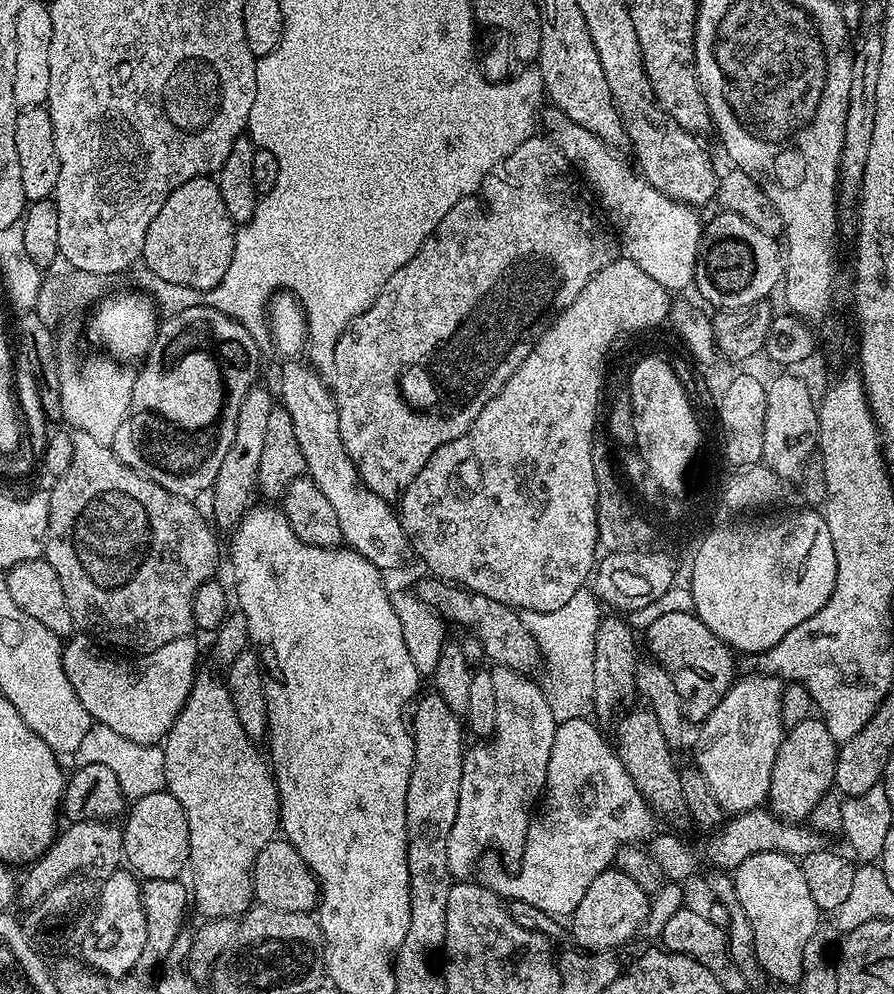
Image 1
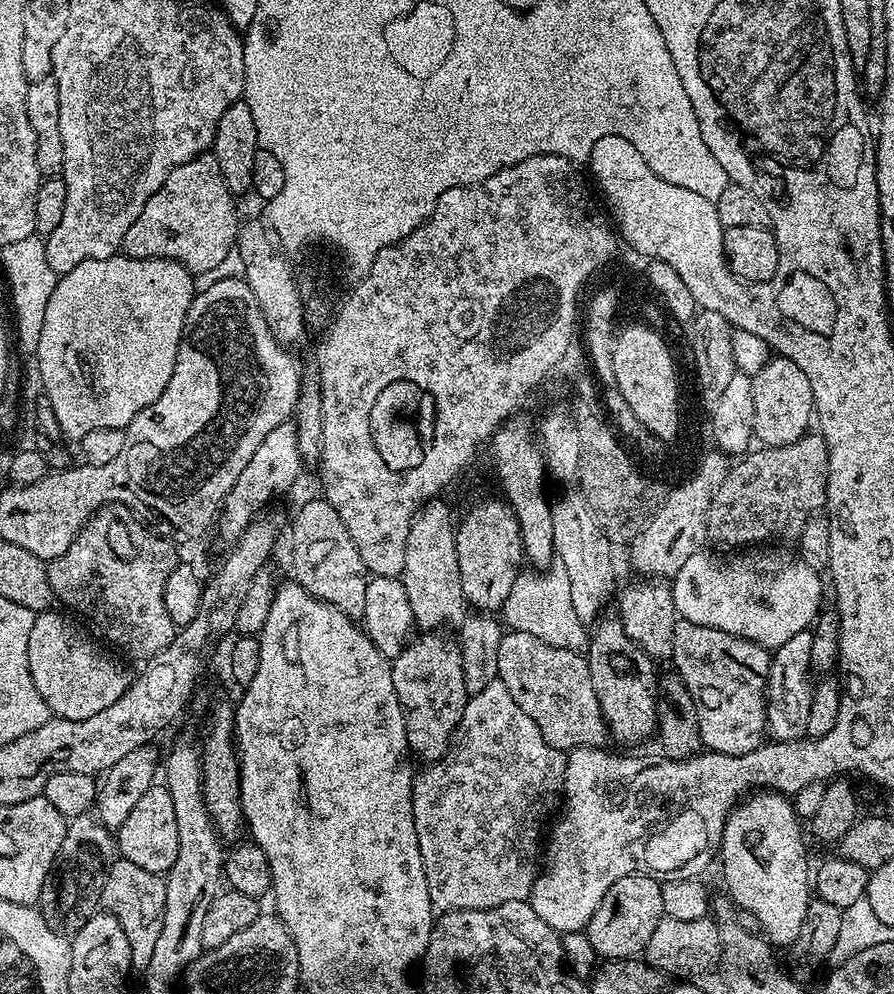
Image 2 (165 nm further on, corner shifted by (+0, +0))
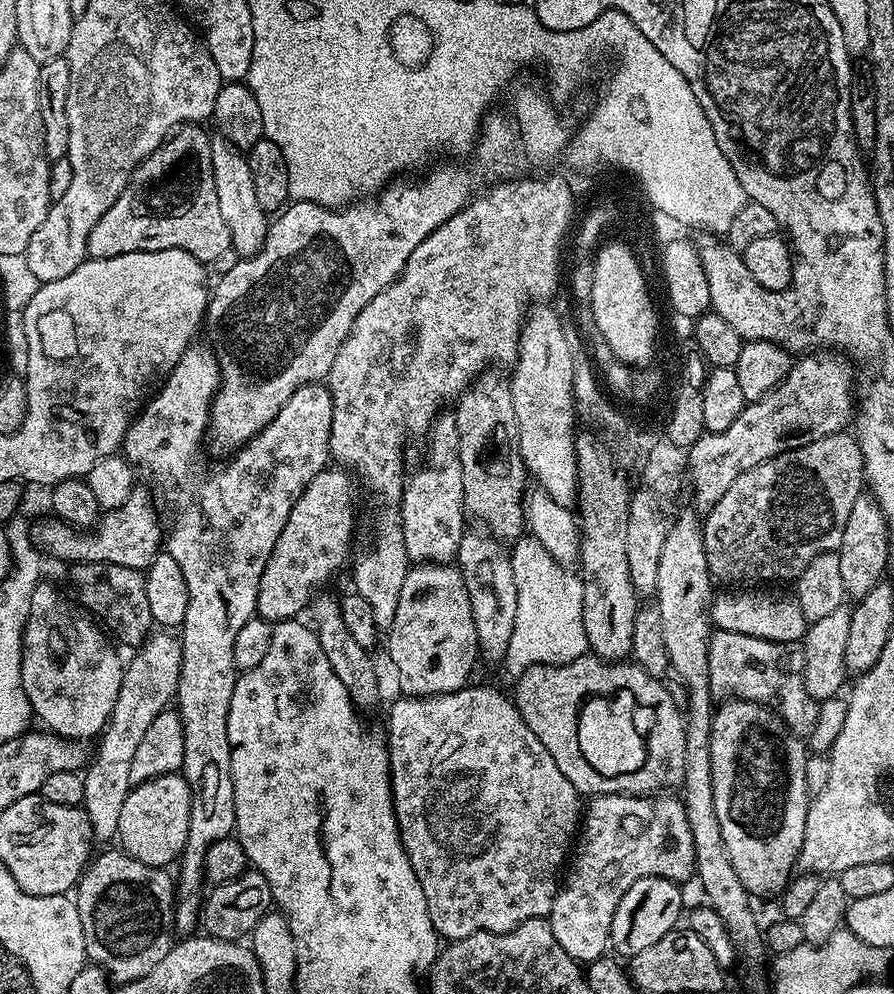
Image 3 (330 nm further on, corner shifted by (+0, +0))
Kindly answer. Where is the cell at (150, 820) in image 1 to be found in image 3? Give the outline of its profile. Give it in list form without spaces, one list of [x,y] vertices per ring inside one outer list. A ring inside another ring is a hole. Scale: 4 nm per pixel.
[[[180,772],[156,776],[153,780],[135,785],[129,792],[126,802],[122,802],[122,811],[118,818],[118,830],[116,831],[119,847],[138,862],[146,862],[146,866],[167,869],[169,866],[175,865],[186,846],[186,838],[190,830],[191,805],[190,786]]]

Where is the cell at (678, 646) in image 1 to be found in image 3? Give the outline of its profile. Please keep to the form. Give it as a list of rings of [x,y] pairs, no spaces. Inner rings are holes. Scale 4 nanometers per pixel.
[[[719,630],[713,631],[708,637],[708,678],[713,697],[735,698],[763,704],[780,716],[787,727],[801,738],[811,735],[812,728],[820,720],[819,705],[805,689],[803,668],[804,647],[799,641],[776,643],[773,640],[754,638],[750,634],[734,634]]]

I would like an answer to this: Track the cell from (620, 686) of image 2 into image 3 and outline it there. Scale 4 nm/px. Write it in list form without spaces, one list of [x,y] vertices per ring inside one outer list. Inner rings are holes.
[[[584,430],[577,435],[576,466],[578,468],[578,529],[580,531],[578,575],[584,586],[582,626],[586,626],[586,638],[591,655],[609,662],[624,662],[632,655],[634,618],[638,607],[638,597],[630,582],[630,561],[626,558],[626,522],[628,521],[630,487],[628,488],[627,478],[619,472],[621,469],[617,457],[610,451],[609,445],[591,431]]]

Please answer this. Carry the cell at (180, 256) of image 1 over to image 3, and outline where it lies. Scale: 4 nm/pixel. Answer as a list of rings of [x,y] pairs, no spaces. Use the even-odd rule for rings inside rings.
[[[185,124],[176,129],[146,159],[138,165],[128,184],[88,235],[88,256],[94,260],[118,258],[118,254],[131,252],[157,252],[158,250],[186,250],[202,262],[229,255],[230,226],[222,219],[218,207],[218,190],[214,190],[214,166],[210,166],[212,136],[204,133],[199,124]]]

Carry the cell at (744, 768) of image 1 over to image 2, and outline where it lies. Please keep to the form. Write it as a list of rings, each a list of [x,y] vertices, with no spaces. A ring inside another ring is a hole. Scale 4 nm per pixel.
[[[811,631],[794,634],[787,642],[771,653],[772,665],[766,677],[766,699],[768,701],[768,727],[771,739],[798,740],[808,736],[806,721],[810,718],[810,704],[814,691],[813,681],[808,681],[810,666]]]

